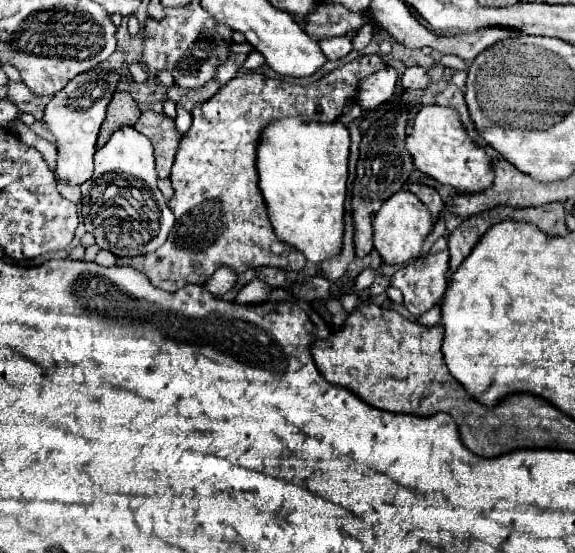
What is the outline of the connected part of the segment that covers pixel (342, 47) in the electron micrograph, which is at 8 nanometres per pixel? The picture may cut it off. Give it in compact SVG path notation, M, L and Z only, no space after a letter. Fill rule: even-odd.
M335 36L329 40L319 40L319 48L325 52L325 56L329 60L335 60L335 58L343 58L351 52L351 42L345 36Z

